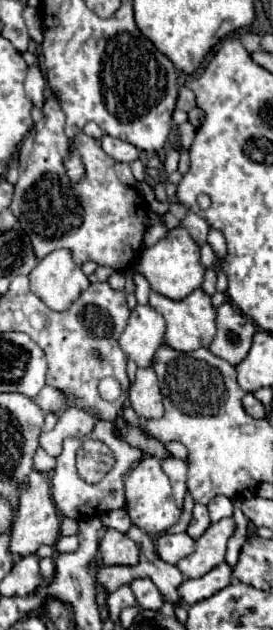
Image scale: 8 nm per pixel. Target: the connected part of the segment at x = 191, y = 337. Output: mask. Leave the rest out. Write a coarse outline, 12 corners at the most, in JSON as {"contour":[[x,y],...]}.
{"contour":[[199,287],[185,299],[151,293],[177,351],[209,347],[215,307]]}

